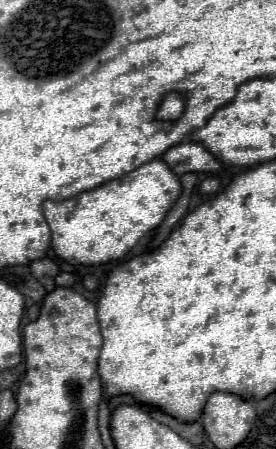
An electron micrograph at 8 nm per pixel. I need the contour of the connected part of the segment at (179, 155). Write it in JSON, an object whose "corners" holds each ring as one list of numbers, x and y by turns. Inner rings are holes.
{"corners":[[182,141,176,147,168,149,162,159,176,175,184,175,188,171,220,175,224,171,222,163,198,141]]}

